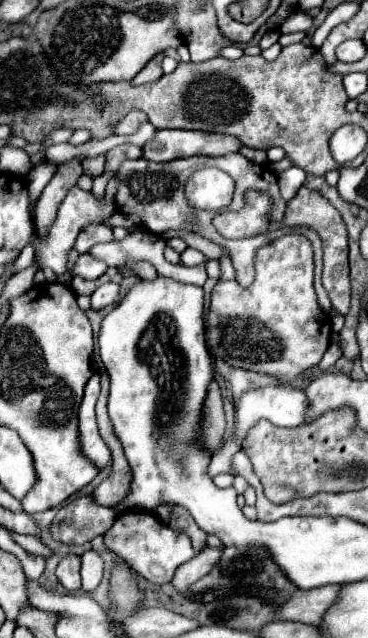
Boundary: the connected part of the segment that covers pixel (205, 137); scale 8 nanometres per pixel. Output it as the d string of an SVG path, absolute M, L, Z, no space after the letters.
M159 129L143 145L143 159L165 163L189 155L227 155L239 151L239 139L221 133Z

